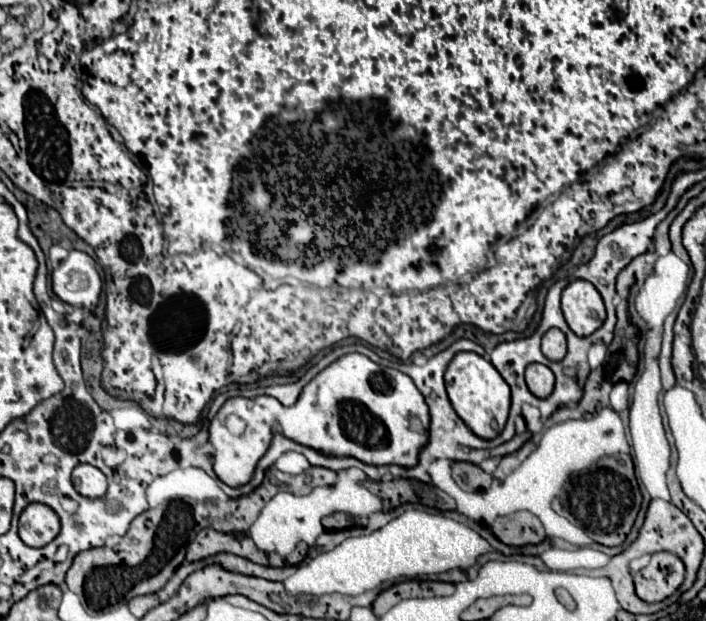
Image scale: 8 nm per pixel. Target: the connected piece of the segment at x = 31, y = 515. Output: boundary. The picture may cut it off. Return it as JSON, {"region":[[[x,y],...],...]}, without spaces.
{"region":[[[28,504],[20,514],[20,538],[32,548],[46,546],[60,532],[58,514],[46,504]]]}

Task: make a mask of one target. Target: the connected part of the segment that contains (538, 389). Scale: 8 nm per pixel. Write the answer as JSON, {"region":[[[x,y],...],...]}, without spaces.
{"region":[[[528,364],[526,368],[526,384],[530,392],[538,398],[546,398],[554,390],[554,374],[544,364]]]}

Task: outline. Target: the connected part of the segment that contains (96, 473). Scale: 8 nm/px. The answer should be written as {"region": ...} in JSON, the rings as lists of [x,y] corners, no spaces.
{"region":[[[78,464],[72,470],[72,482],[74,482],[74,488],[82,496],[88,496],[88,498],[104,496],[106,488],[108,488],[108,482],[106,482],[106,476],[102,474],[102,470],[94,468],[92,464]]]}

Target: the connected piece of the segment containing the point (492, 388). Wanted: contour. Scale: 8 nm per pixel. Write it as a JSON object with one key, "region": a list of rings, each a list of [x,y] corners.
{"region":[[[458,352],[446,368],[444,382],[456,414],[476,436],[490,440],[504,430],[510,410],[510,386],[504,382],[490,360],[476,352]]]}

